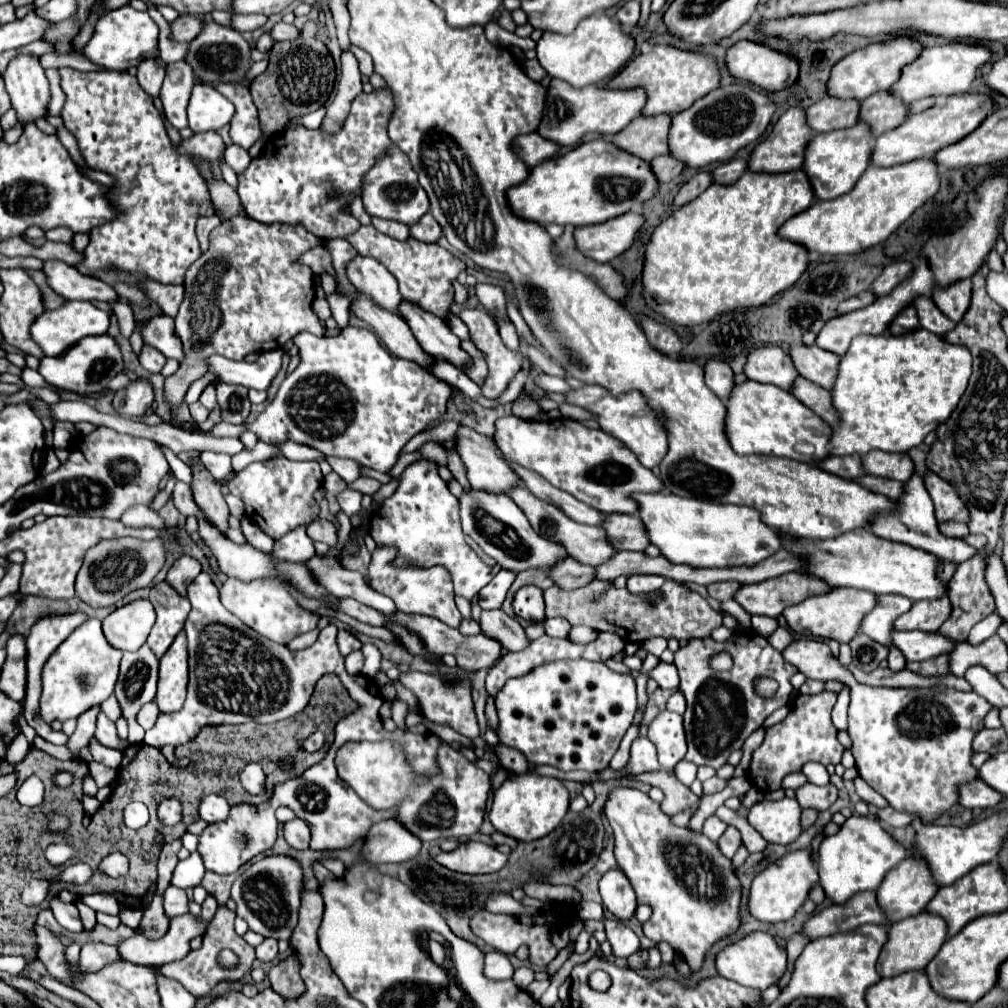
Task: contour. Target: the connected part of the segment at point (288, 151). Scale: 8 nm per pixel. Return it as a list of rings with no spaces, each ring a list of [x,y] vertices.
[[[375,90],[375,92],[371,92],[371,94],[361,92],[361,94],[353,100],[353,104],[351,104],[351,114],[349,114],[349,118],[345,120],[345,126],[343,126],[343,130],[341,130],[337,136],[325,136],[325,134],[321,134],[321,130],[307,130],[307,128],[303,128],[303,126],[295,126],[295,128],[291,128],[291,130],[279,134],[279,136],[273,138],[271,142],[267,142],[267,144],[271,144],[271,148],[265,148],[263,154],[261,154],[259,158],[253,158],[251,164],[249,164],[249,168],[247,168],[243,174],[237,176],[237,180],[239,180],[239,184],[237,184],[237,194],[239,194],[239,200],[241,200],[241,206],[243,206],[245,214],[247,214],[249,218],[253,218],[253,220],[259,220],[259,222],[303,224],[311,234],[319,236],[321,240],[345,238],[345,236],[357,232],[357,228],[359,228],[361,224],[357,224],[357,220],[355,220],[351,214],[343,214],[341,208],[343,208],[347,202],[351,202],[355,194],[361,192],[361,176],[373,166],[373,160],[377,160],[377,156],[381,156],[381,152],[385,152],[385,148],[389,148],[389,144],[393,144],[393,142],[389,140],[389,136],[387,136],[387,122],[389,122],[391,112],[393,112],[393,96],[391,96],[391,90]]]

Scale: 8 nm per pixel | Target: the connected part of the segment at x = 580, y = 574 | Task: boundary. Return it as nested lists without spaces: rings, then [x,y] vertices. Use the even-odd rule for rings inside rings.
[[[565,558],[565,560],[557,562],[547,572],[549,572],[551,580],[561,588],[579,588],[579,586],[589,584],[589,580],[593,580],[593,568],[581,564],[573,558]]]

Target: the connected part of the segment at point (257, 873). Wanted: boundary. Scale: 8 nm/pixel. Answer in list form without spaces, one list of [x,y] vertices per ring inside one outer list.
[[[265,856],[251,864],[233,884],[231,898],[237,904],[237,916],[245,918],[249,930],[261,934],[263,938],[287,940],[297,924],[299,892],[303,888],[303,870],[295,858],[289,856]]]

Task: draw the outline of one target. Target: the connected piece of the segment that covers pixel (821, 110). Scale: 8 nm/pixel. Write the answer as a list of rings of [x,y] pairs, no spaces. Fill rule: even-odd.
[[[825,96],[807,110],[807,124],[815,134],[849,128],[859,122],[859,106],[859,100],[841,100]]]

